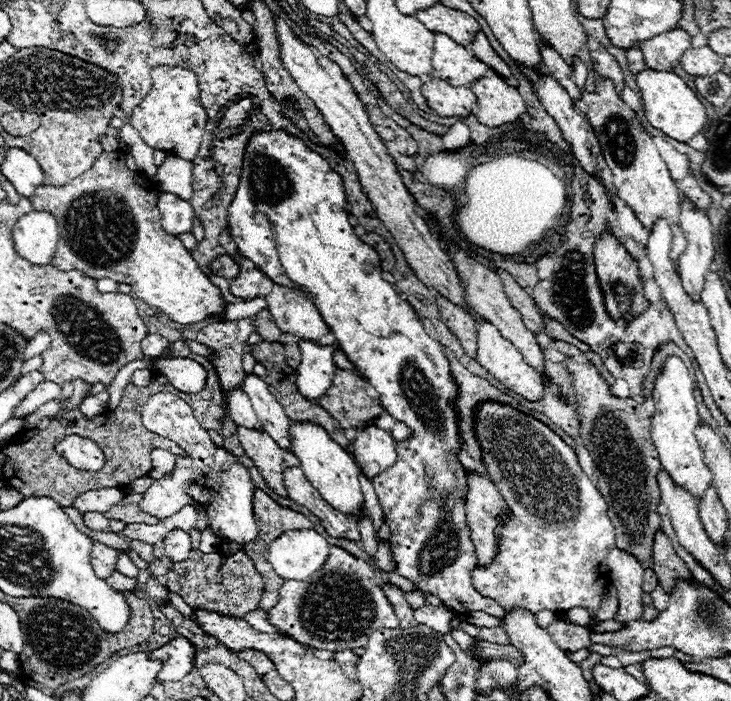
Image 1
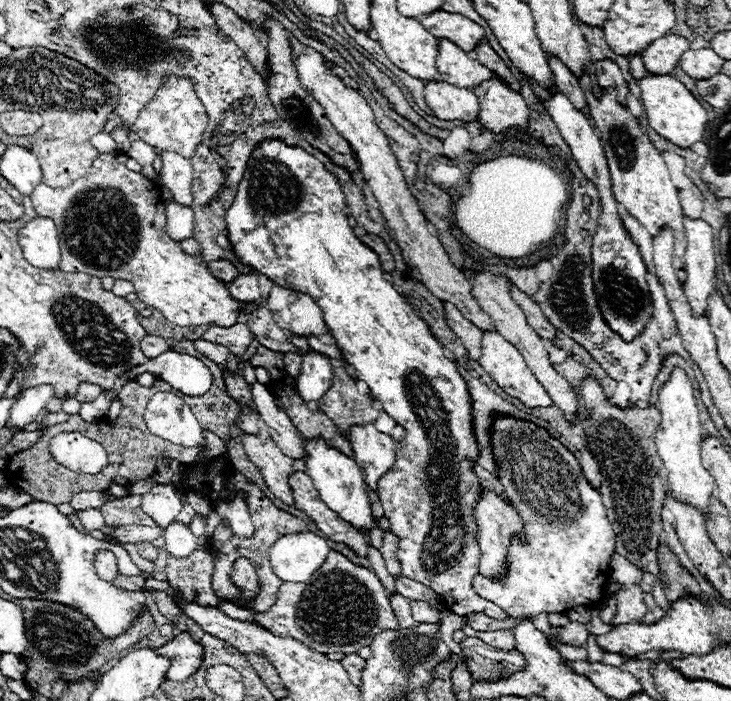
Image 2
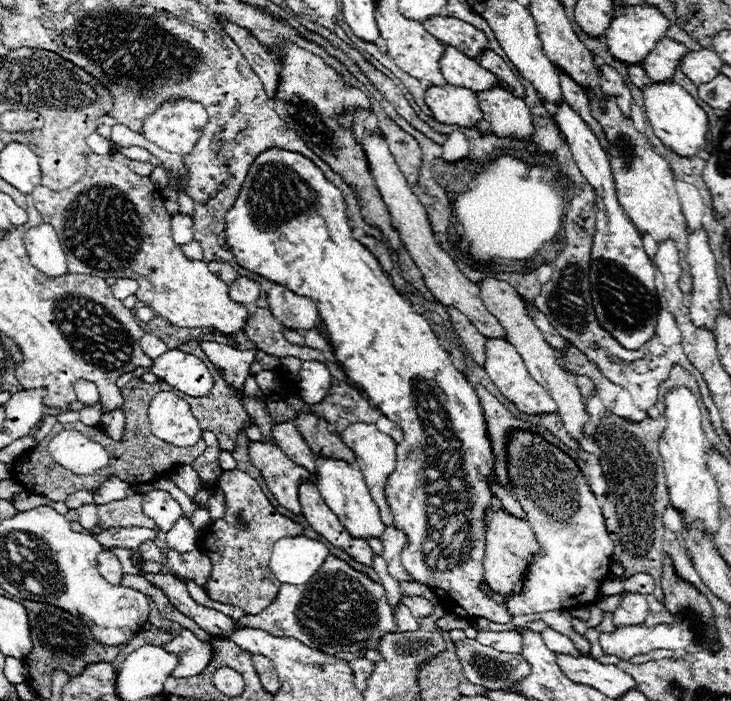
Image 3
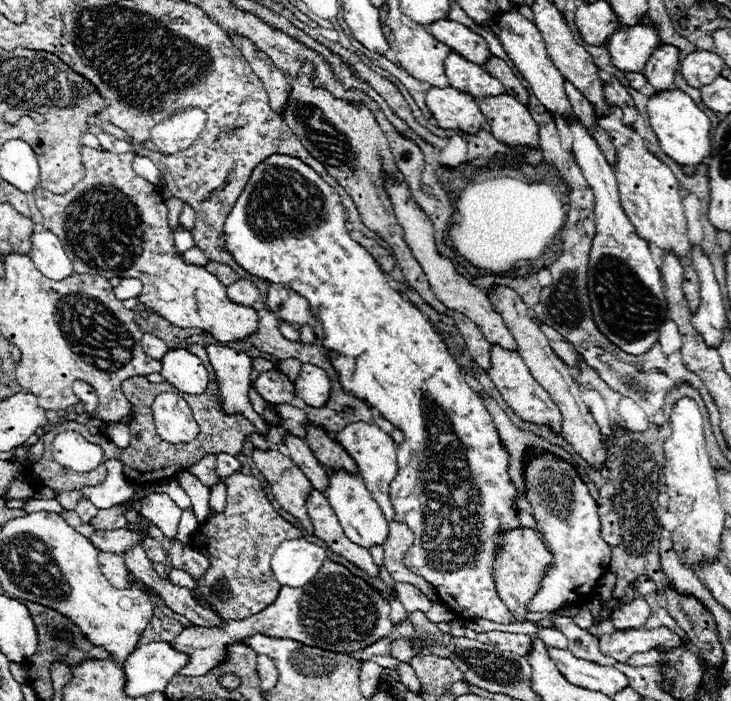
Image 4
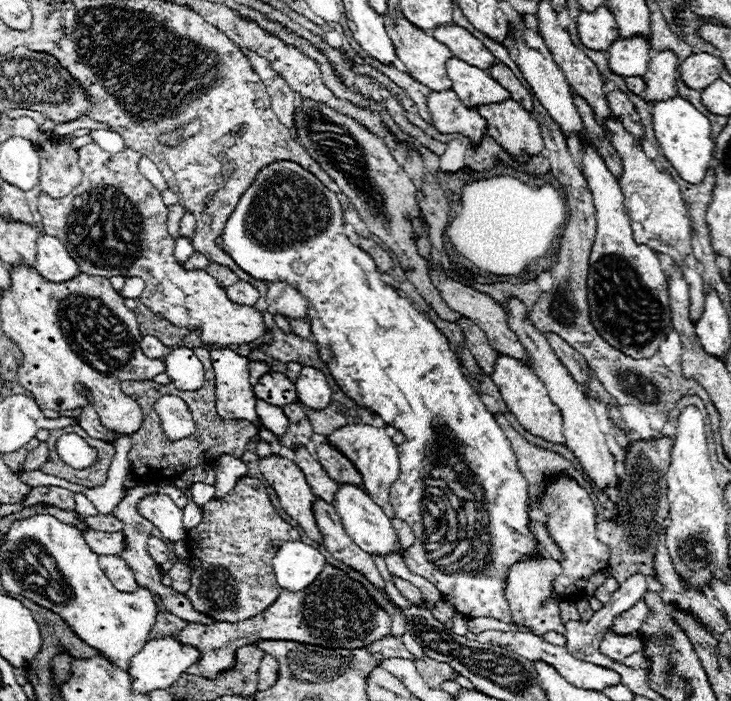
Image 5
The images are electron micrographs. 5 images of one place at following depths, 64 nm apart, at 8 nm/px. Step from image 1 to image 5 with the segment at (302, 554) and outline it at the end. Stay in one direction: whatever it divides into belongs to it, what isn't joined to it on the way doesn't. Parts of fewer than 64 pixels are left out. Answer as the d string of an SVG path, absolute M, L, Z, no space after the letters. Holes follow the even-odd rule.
M294 540L280 546L272 560L272 570L282 588L298 592L318 578L324 564L326 560L320 550L302 540Z

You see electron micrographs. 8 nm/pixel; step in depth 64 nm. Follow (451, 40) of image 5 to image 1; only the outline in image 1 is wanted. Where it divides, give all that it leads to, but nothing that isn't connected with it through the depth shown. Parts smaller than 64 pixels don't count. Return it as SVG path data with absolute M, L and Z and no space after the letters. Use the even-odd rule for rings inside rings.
M440 2L430 8L414 12L414 16L418 16L418 20L422 20L422 24L426 24L426 28L430 28L432 32L446 32L448 36L454 36L458 44L466 44L466 46L474 38L474 32L480 30L478 22L472 16L460 10L446 8Z

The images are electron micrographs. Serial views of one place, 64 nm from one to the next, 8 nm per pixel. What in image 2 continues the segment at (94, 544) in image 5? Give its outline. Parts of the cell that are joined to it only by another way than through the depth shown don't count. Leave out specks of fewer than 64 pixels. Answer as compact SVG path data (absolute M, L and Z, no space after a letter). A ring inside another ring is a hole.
M120 526L118 530L114 530L110 536L118 538L120 542L130 542L130 544L138 544L138 542L154 542L162 536L162 528L160 526Z

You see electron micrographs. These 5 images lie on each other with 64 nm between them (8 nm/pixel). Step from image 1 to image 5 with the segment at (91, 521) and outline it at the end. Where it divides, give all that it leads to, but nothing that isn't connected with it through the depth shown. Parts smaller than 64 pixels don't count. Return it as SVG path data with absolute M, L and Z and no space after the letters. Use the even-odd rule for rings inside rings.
M76 494L76 512L78 512L82 518L86 518L86 516L96 516L96 514L98 514L96 508L94 508L94 504L92 504L84 494Z

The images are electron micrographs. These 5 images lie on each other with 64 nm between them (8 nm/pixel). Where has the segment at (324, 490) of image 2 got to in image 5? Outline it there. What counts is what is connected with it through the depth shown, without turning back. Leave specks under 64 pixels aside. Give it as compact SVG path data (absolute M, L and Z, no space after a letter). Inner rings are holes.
M338 484L338 490L334 494L334 508L344 524L344 530L346 534L354 540L354 544L358 544L364 552L378 552L378 554L388 554L388 552L394 552L398 550L398 538L396 538L396 532L390 524L390 520L386 518L386 514L382 512L382 508L360 488L360 486L354 486L354 484Z

